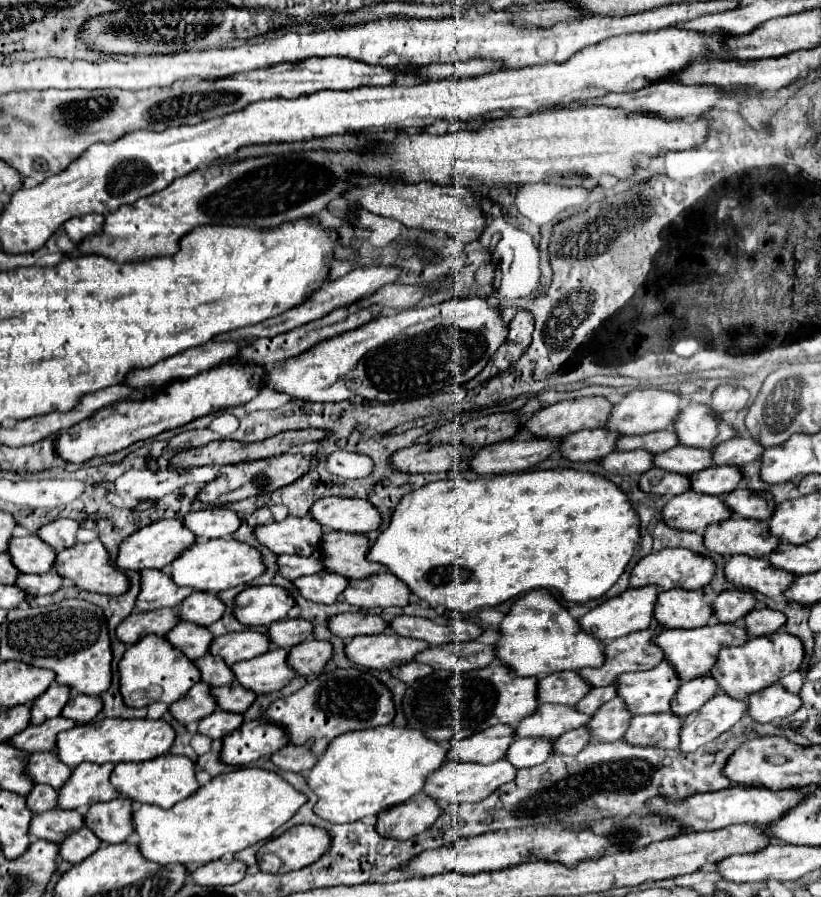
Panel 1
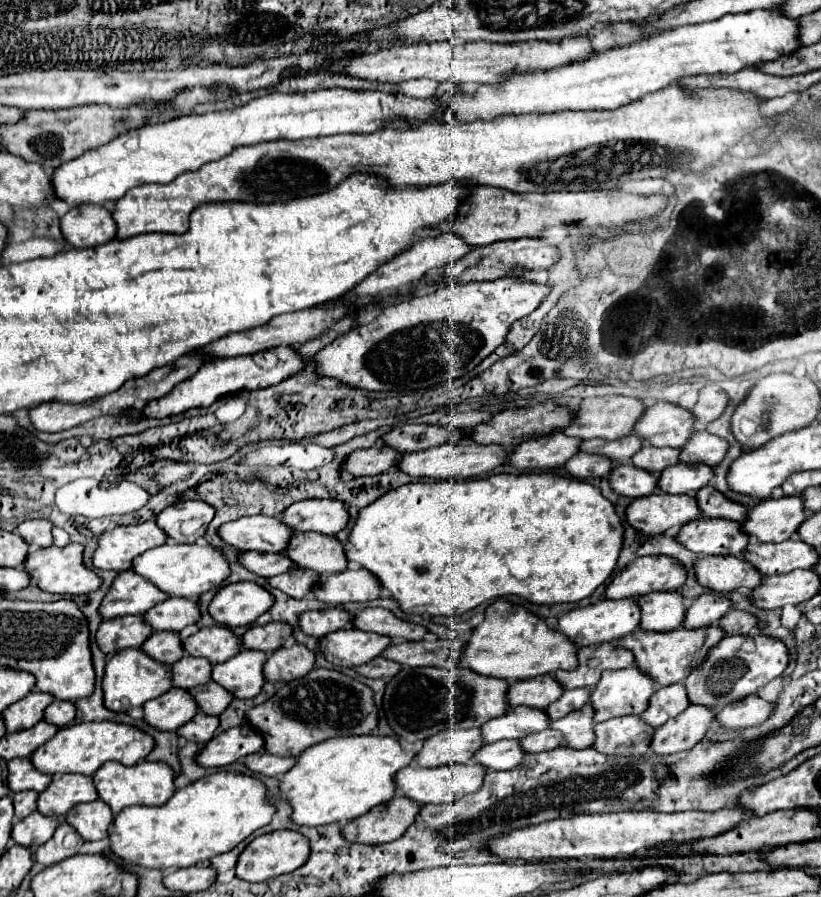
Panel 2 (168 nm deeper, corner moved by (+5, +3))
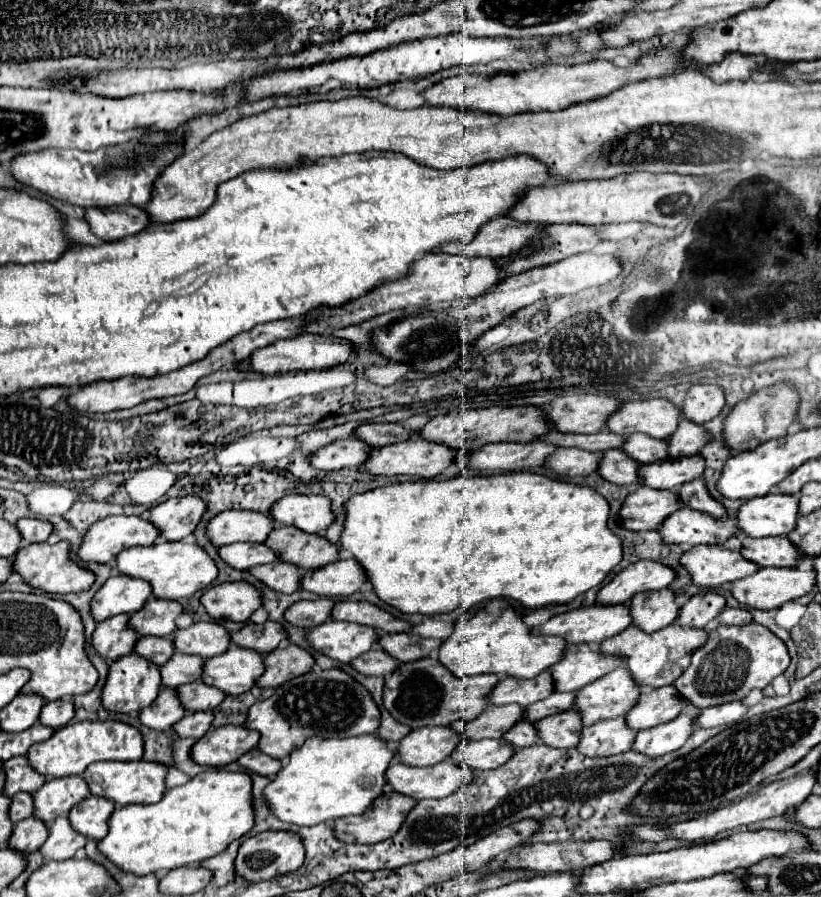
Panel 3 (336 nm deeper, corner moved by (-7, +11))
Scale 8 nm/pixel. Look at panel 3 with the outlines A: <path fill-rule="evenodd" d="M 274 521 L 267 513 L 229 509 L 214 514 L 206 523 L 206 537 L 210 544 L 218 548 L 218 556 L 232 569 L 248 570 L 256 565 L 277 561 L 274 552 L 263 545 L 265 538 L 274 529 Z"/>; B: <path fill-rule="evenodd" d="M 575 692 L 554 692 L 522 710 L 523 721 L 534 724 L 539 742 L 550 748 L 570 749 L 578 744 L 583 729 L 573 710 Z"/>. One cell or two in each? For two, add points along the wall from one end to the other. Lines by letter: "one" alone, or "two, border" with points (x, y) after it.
A: two, border (262, 543), (236, 541), (223, 544), (218, 548)
B: two, border (572, 709), (549, 714), (533, 723)

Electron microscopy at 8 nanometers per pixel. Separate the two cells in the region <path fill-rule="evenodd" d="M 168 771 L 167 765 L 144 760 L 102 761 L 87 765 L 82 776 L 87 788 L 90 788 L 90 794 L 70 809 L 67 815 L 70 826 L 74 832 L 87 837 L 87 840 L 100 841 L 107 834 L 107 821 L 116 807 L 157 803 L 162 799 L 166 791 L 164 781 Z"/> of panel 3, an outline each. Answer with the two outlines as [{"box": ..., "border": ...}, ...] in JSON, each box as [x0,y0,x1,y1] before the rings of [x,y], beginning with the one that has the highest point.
[{"box":[83,761,169,807],"border":[[[102,761],[92,763],[83,770],[83,781],[90,788],[90,794],[103,797],[103,800],[113,801],[116,807],[124,807],[130,804],[151,804],[157,803],[164,796],[165,778],[169,766],[138,761]]]},{"box":[67,794,115,841],"border":[[[89,794],[70,809],[67,819],[74,832],[81,833],[87,840],[100,841],[107,834],[107,821],[115,808],[113,801]]]}]

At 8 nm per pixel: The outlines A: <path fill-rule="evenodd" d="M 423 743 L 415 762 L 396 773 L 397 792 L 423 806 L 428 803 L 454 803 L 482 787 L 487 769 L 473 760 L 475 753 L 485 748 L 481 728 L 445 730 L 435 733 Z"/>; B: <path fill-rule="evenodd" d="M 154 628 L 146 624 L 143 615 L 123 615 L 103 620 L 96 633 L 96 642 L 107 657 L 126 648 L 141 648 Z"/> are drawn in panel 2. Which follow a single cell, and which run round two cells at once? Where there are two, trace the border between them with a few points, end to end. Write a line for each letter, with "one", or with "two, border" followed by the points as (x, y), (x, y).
A: two, border (473, 761), (439, 764), (431, 767), (420, 766), (414, 763)
B: one

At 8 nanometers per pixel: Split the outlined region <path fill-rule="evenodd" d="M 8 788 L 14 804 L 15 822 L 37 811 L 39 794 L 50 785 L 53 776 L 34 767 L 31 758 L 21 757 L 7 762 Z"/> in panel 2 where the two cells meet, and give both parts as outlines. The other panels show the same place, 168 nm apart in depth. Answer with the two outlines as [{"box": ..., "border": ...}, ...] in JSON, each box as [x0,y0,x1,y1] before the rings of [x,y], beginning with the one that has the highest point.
[{"box":[7,757,53,794],"border":[[[21,757],[7,762],[8,788],[12,794],[20,791],[33,790],[39,794],[50,785],[53,776],[42,773],[34,767],[31,758]]]},{"box":[11,790,39,822],"border":[[[33,790],[20,791],[11,795],[14,804],[15,822],[37,811],[39,793]]]}]

